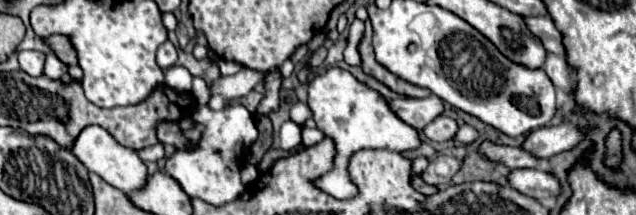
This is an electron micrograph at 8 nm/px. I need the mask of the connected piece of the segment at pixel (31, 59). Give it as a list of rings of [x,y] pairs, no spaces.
[[[24,50],[18,54],[18,62],[20,62],[20,70],[28,72],[30,76],[40,76],[44,70],[46,54],[36,52],[36,50]]]

